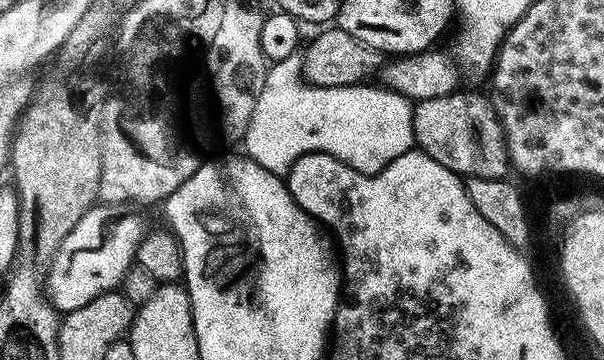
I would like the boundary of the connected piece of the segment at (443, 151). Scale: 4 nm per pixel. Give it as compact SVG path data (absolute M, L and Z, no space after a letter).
M448 94L423 100L413 107L413 140L427 156L439 160L451 173L466 179L504 179L511 167L505 152L501 121L492 101L481 94Z

